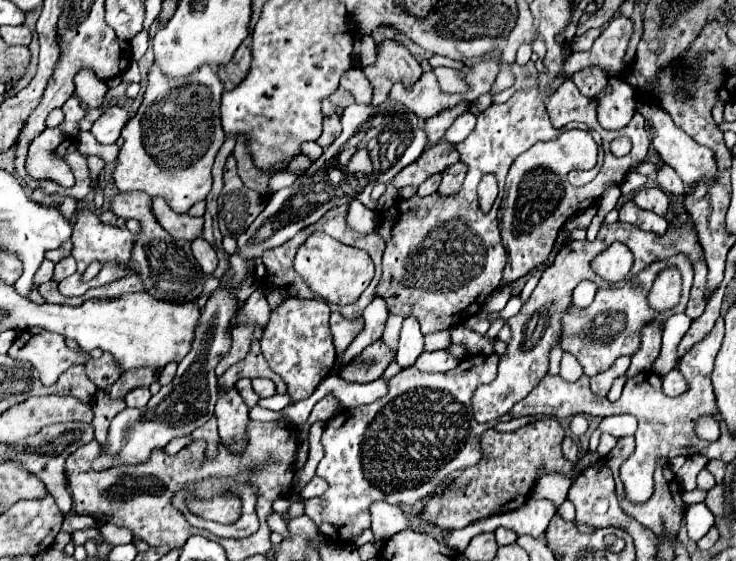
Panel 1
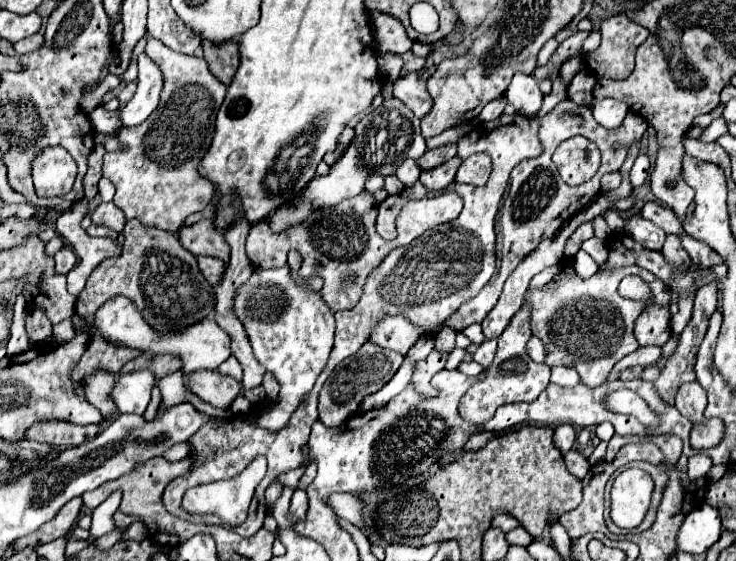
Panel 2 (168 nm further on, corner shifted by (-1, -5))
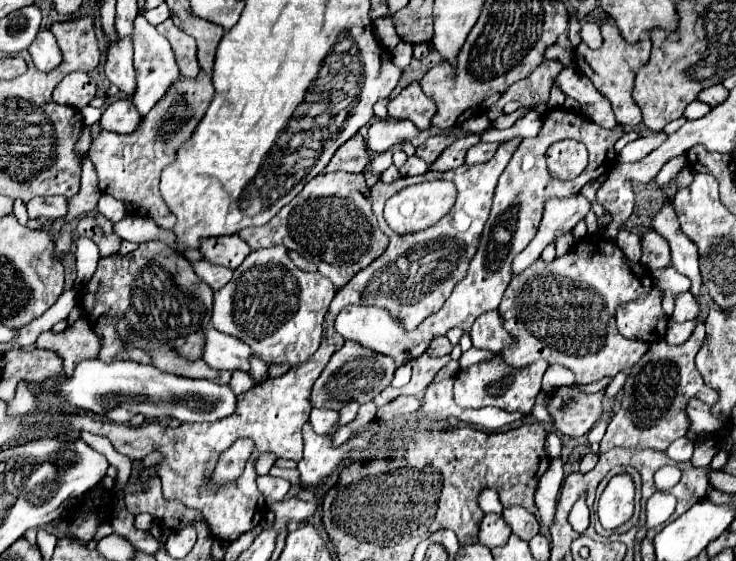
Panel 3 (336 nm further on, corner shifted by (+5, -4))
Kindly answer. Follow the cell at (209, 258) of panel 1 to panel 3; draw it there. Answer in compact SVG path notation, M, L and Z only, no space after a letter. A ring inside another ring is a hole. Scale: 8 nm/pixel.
M207 260L195 262L193 268L195 268L195 274L197 274L205 284L209 284L213 290L223 288L223 286L231 280L231 274L233 274L229 268L225 268L225 266L215 266L215 264L207 262Z

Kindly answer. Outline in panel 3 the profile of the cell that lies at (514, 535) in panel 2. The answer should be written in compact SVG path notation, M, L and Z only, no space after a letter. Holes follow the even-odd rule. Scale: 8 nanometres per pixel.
M507 508L507 510L503 510L503 520L509 524L511 532L517 534L525 542L529 542L541 530L537 516L523 510L523 508Z

